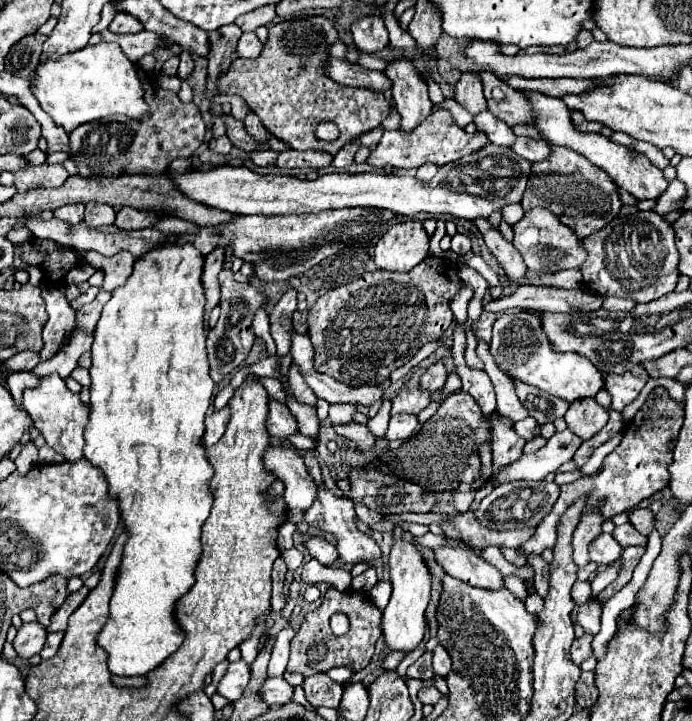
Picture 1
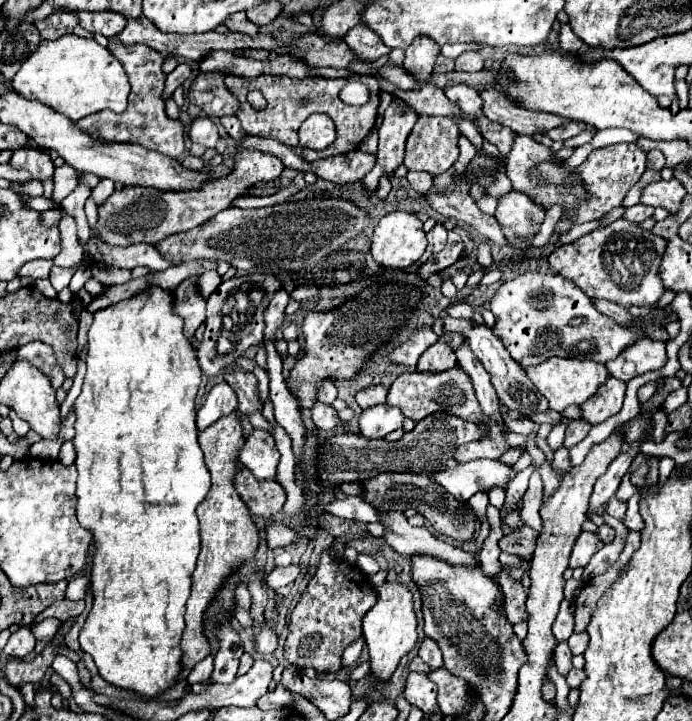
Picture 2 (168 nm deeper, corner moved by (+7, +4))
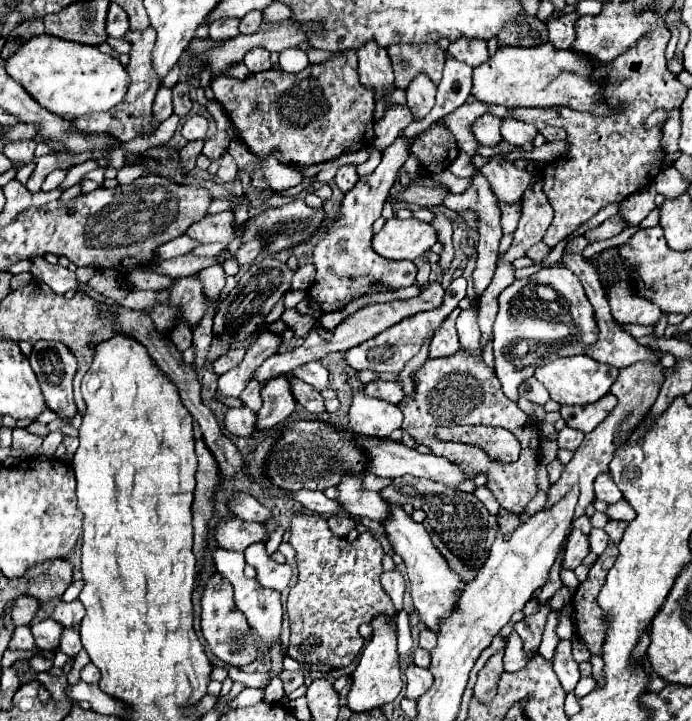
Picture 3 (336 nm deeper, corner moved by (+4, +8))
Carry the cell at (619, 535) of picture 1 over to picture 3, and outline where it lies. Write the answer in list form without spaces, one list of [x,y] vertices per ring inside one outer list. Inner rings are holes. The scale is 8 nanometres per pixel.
[[[592,529],[590,531],[590,551],[600,555],[604,551],[604,545],[608,543],[608,537],[604,537],[602,529]]]

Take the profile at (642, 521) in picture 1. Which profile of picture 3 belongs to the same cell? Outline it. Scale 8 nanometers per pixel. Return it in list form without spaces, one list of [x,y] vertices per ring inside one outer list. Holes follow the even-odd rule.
[[[600,473],[594,481],[594,491],[596,491],[596,499],[604,501],[604,503],[616,503],[622,499],[620,489],[616,489],[616,483],[612,481],[610,473]]]

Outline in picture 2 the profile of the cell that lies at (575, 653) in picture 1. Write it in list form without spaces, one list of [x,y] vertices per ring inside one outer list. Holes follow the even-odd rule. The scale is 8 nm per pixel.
[[[561,641],[557,647],[555,647],[555,665],[557,665],[557,671],[561,675],[567,675],[569,669],[571,669],[571,659],[573,659],[573,653],[567,645],[567,641]]]

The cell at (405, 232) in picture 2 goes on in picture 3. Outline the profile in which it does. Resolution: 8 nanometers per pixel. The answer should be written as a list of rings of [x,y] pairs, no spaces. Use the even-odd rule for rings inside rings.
[[[392,217],[374,235],[374,251],[386,259],[416,259],[438,241],[430,223]]]

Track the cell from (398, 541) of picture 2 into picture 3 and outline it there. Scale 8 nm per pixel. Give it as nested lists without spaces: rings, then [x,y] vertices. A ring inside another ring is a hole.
[[[342,475],[336,485],[338,497],[336,501],[344,507],[346,513],[368,517],[378,523],[388,519],[388,503],[380,497],[380,493],[368,491],[362,487],[362,475]]]

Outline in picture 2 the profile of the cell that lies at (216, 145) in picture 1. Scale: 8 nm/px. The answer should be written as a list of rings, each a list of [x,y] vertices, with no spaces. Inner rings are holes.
[[[201,115],[201,117],[193,119],[187,137],[189,137],[193,143],[205,145],[205,147],[215,147],[217,139],[219,139],[219,133],[217,133],[215,123],[213,123],[209,117]]]

